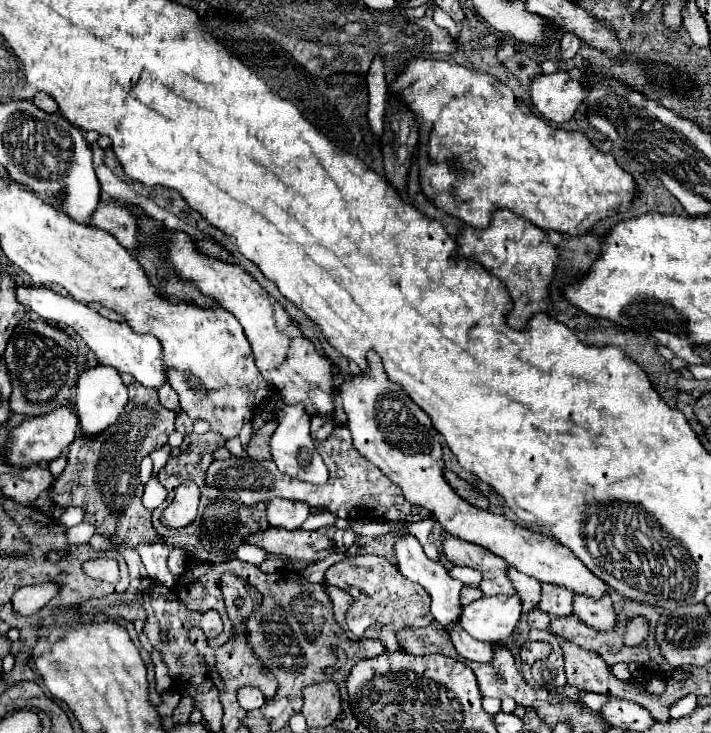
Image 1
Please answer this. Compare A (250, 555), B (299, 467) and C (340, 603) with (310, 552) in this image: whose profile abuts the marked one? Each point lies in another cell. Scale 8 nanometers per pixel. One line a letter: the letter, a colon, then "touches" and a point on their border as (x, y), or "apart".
A: touches (260, 547)
B: apart
C: apart

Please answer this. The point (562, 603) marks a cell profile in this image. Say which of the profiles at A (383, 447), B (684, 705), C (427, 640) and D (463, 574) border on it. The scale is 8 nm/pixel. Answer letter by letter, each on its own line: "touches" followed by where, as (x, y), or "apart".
A: touches (559, 586)
B: apart
C: apart
D: apart

